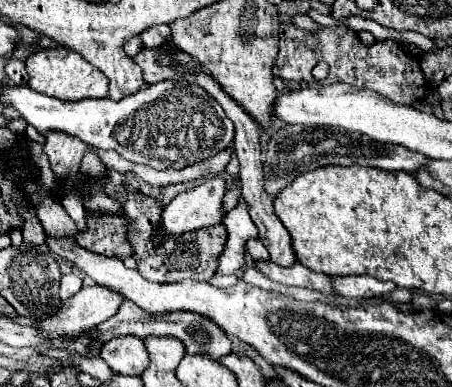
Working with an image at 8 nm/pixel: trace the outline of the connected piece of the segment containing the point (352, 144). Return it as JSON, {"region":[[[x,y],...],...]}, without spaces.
{"region":[[[284,126],[280,128],[268,142],[268,152],[264,160],[264,190],[276,198],[282,188],[294,182],[304,172],[312,172],[316,168],[328,164],[342,164],[342,166],[374,166],[382,170],[404,170],[416,172],[422,164],[426,164],[426,156],[418,152],[410,152],[398,144],[382,144],[374,142],[358,132],[346,132],[338,128],[306,128],[306,126]]]}

